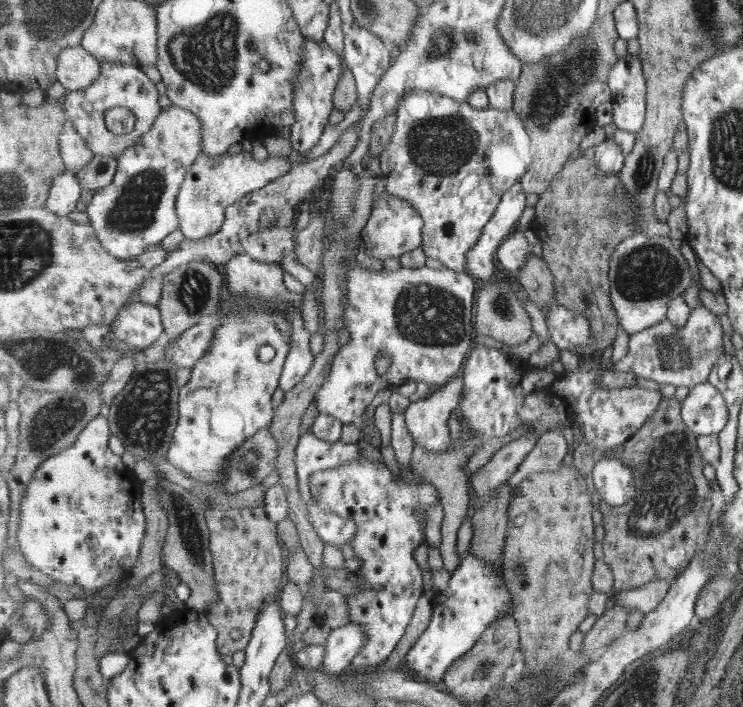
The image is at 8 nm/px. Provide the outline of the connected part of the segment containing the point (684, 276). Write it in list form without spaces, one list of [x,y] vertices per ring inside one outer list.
[[[639,232],[626,238],[612,254],[610,262],[611,297],[620,318],[620,326],[628,334],[640,333],[645,328],[651,328],[668,318],[669,301],[685,296],[693,282],[693,272],[685,256],[681,254],[679,244],[673,239],[661,235],[652,237]]]

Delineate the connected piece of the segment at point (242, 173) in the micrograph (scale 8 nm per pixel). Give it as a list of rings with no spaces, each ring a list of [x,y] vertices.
[[[204,152],[188,170],[176,200],[177,214],[180,215],[179,229],[183,236],[191,240],[201,240],[220,232],[226,219],[228,206],[245,198],[255,190],[263,189],[276,178],[289,174],[294,163],[286,155],[269,156],[263,161],[255,160],[251,152],[239,154],[206,155]]]

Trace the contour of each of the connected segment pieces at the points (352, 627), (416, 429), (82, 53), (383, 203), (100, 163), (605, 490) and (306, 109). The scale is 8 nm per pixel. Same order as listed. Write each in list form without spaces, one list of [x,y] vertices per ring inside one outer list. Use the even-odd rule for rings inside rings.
[[[350,624],[334,629],[325,646],[323,664],[319,667],[327,676],[341,676],[352,660],[366,645],[365,628],[359,624]]]
[[[461,375],[456,376],[445,386],[433,390],[429,398],[424,398],[409,407],[404,416],[406,417],[405,422],[412,435],[413,442],[418,442],[418,444],[422,444],[425,448],[436,450],[436,452],[447,452],[452,448],[450,420],[460,407],[464,388],[464,378]]]
[[[83,46],[70,47],[58,58],[56,77],[67,90],[80,92],[101,76],[101,62]]]
[[[384,192],[380,200],[374,203],[368,223],[362,230],[362,236],[368,251],[375,258],[384,262],[388,258],[399,257],[405,252],[411,252],[411,250],[421,247],[424,229],[424,218],[416,208],[413,208],[412,203]]]
[[[97,155],[77,175],[83,188],[97,190],[109,186],[113,182],[117,171],[117,158]]]
[[[597,456],[592,478],[597,492],[609,505],[624,506],[637,496],[633,469],[622,458]]]
[[[305,39],[304,60],[301,60],[301,73],[296,84],[295,110],[296,123],[291,126],[290,144],[296,150],[300,158],[309,155],[315,146],[319,145],[323,137],[325,127],[328,125],[329,116],[333,112],[333,92],[338,88],[345,72],[345,63],[342,55],[333,50],[327,42],[317,43],[311,39]]]

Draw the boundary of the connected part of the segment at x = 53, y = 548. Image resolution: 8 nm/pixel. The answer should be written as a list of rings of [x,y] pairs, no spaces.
[[[102,413],[95,417],[79,433],[71,448],[41,463],[21,504],[17,537],[25,560],[47,576],[53,576],[65,584],[81,584],[89,590],[109,586],[113,580],[123,580],[129,576],[148,537],[148,519],[145,518],[142,502],[144,483],[138,479],[135,469],[127,468],[121,455],[109,448],[111,435],[107,415]]]

